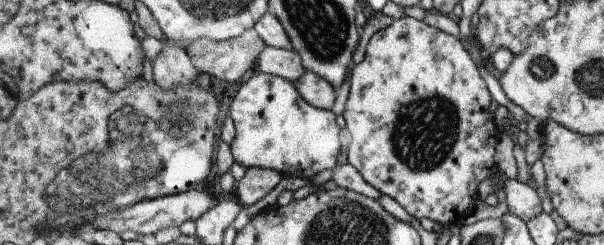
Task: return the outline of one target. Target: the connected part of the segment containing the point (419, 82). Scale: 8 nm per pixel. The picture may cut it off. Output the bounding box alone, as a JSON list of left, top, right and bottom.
[341,18,499,228]

